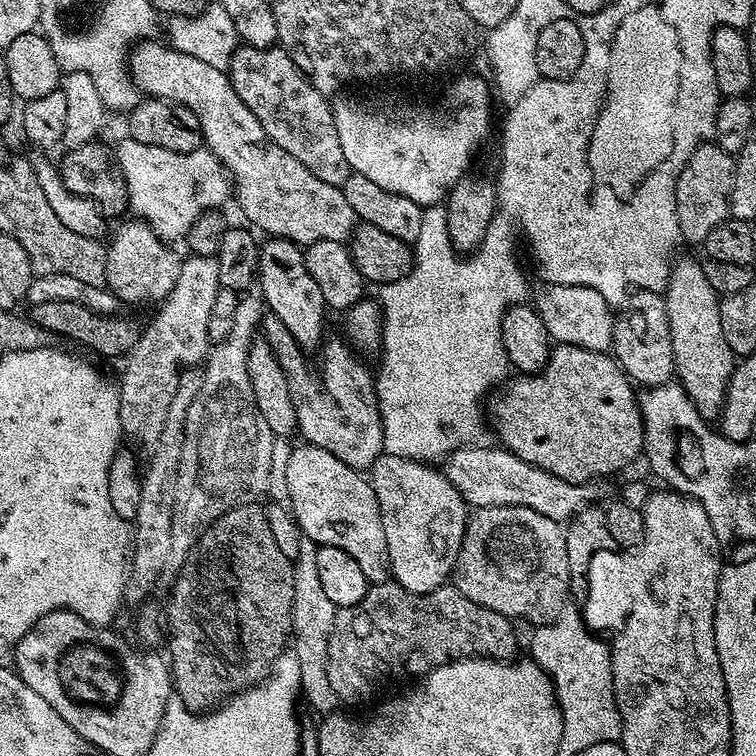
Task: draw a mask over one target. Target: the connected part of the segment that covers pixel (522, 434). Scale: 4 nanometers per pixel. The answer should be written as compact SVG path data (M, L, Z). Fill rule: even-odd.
M556 344L539 372L513 375L507 383L497 387L487 397L486 412L492 415L492 428L500 439L497 441L515 456L560 479L591 482L599 476L622 471L636 455L641 455L644 423L637 393L632 393L632 388L633 381L624 375L623 368L608 352L591 352L573 344Z

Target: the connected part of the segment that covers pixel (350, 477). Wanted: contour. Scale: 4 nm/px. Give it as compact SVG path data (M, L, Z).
M307 442L301 443L301 448L296 448L288 456L288 461L284 464L284 484L288 487L288 500L290 511L294 519L296 519L296 527L300 529L305 537L308 536L313 540L316 546L334 546L338 550L346 550L346 554L350 554L350 558L354 558L354 562L358 562L358 566L362 566L362 574L366 574L369 585L386 584L393 579L392 563L390 562L390 550L386 546L386 530L382 530L382 516L379 513L378 498L374 494L371 483L367 479L364 480L347 464L347 459L341 458L337 453L327 452L318 446Z

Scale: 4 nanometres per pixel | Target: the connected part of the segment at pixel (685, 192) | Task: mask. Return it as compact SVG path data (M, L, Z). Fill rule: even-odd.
M715 142L699 144L690 154L686 166L676 180L676 213L681 241L703 245L706 234L722 221L729 219L728 196L736 184L734 156L719 148Z

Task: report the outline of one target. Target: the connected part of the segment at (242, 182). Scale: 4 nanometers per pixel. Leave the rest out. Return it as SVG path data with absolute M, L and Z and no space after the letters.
M141 39L127 57L126 68L132 83L145 97L169 100L186 106L186 110L194 110L198 126L202 126L204 144L228 173L234 185L234 200L240 203L253 229L261 228L269 237L292 240L301 246L323 240L344 242L351 237L358 221L343 191L337 185L322 182L322 178L314 178L298 158L290 158L282 146L268 139L262 122L234 94L225 69L182 54L167 43L155 44L148 39Z

